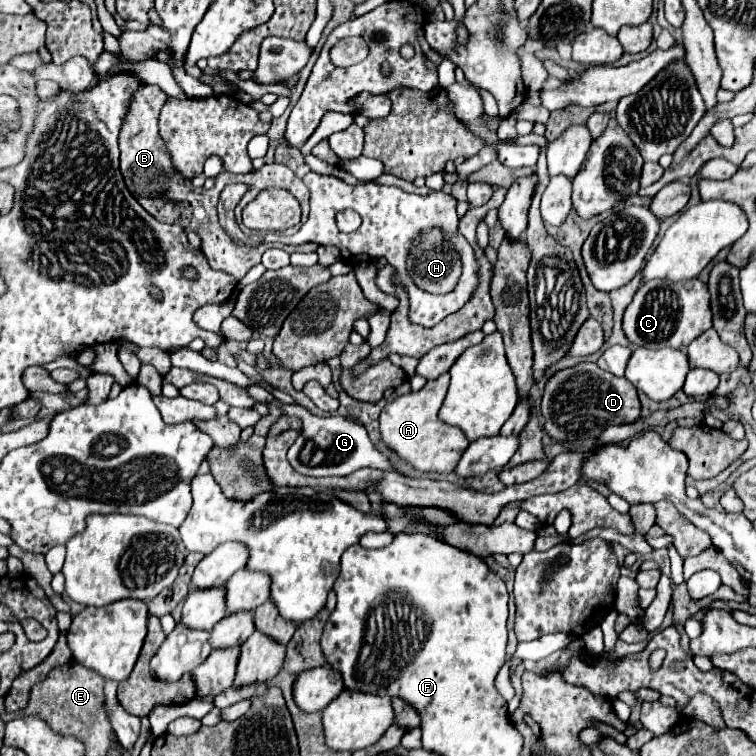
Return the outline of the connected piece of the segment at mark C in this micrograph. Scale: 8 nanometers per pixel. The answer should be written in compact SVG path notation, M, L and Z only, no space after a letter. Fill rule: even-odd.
M699 278L685 282L643 282L635 292L633 302L627 306L623 316L623 332L631 344L643 348L687 348L693 338L711 328L711 306L709 306L709 290Z

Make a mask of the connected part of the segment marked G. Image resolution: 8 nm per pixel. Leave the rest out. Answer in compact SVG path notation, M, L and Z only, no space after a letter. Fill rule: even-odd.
M307 414L301 420L303 420L303 434L295 440L295 444L287 452L289 464L299 474L305 474L305 476L347 476L347 474L351 474L351 472L355 472L359 468L377 468L377 470L383 470L383 472L399 472L387 460L387 456L383 456L373 446L373 442L367 436L365 426L361 426L357 422L351 422L351 420L343 418L343 416L321 418L321 416ZM317 448L325 454L325 460L315 466L313 458L315 458Z

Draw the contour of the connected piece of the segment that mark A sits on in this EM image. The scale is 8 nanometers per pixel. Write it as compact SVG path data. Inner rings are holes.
M449 373L437 380L429 380L419 392L411 392L389 402L381 412L381 436L383 442L409 462L419 472L453 472L461 454L467 450L469 440L463 430L439 422L439 408L449 388Z

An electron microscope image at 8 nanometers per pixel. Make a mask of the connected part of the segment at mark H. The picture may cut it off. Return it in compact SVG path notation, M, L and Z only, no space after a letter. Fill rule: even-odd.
M429 230L407 258L407 274L421 290L445 294L461 276L461 258L441 230Z

